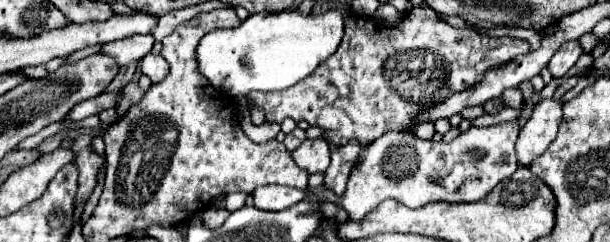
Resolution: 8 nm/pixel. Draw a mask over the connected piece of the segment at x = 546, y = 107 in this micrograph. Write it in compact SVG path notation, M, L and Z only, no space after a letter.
M543 100L535 106L517 140L517 158L521 166L531 166L531 162L547 150L557 136L561 116L559 100Z

